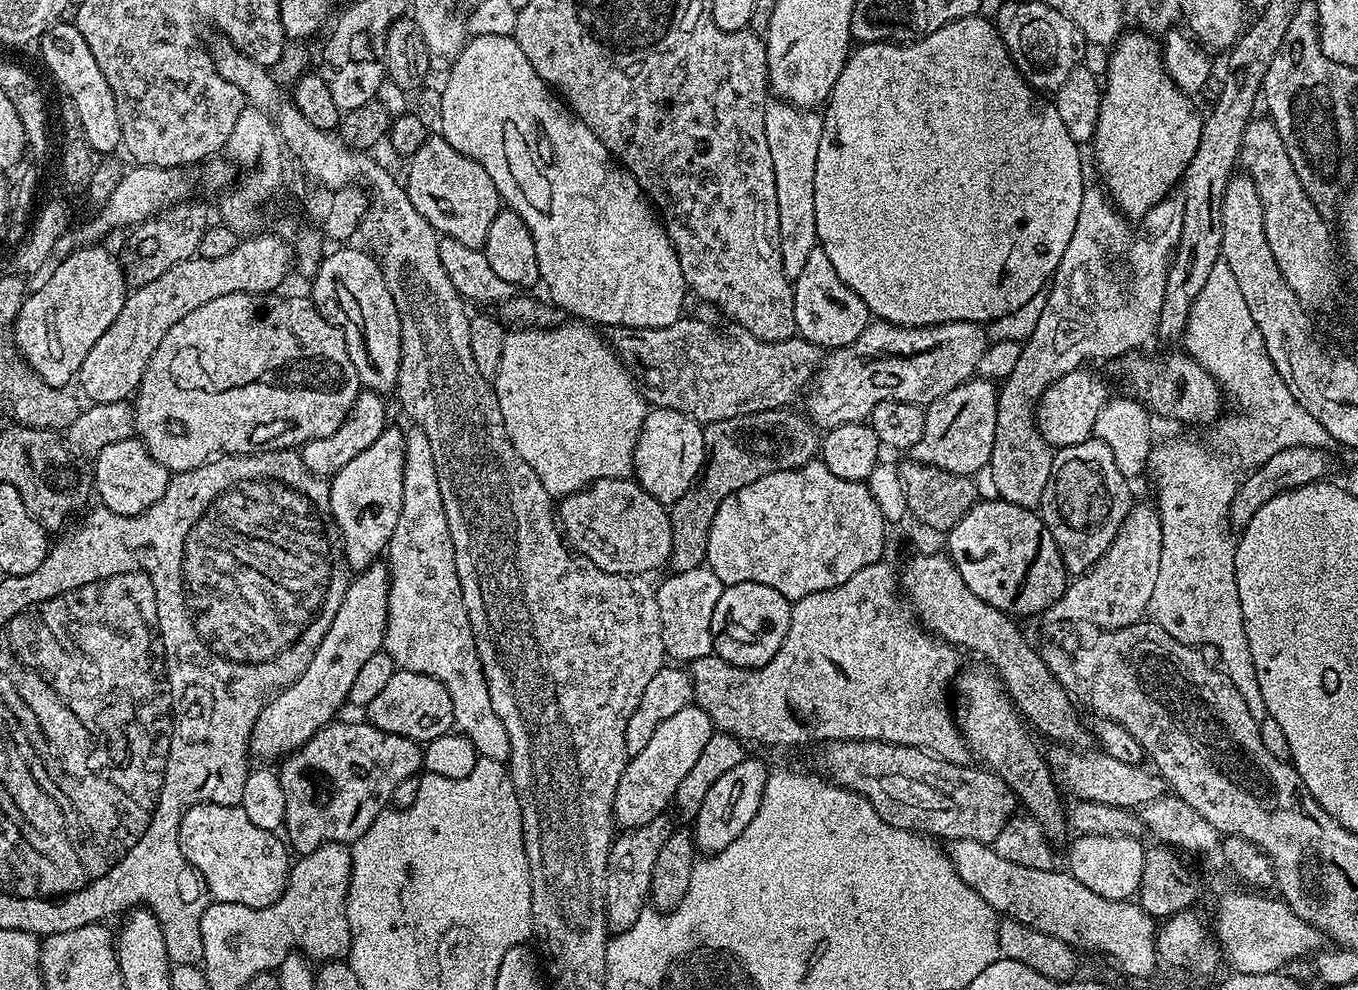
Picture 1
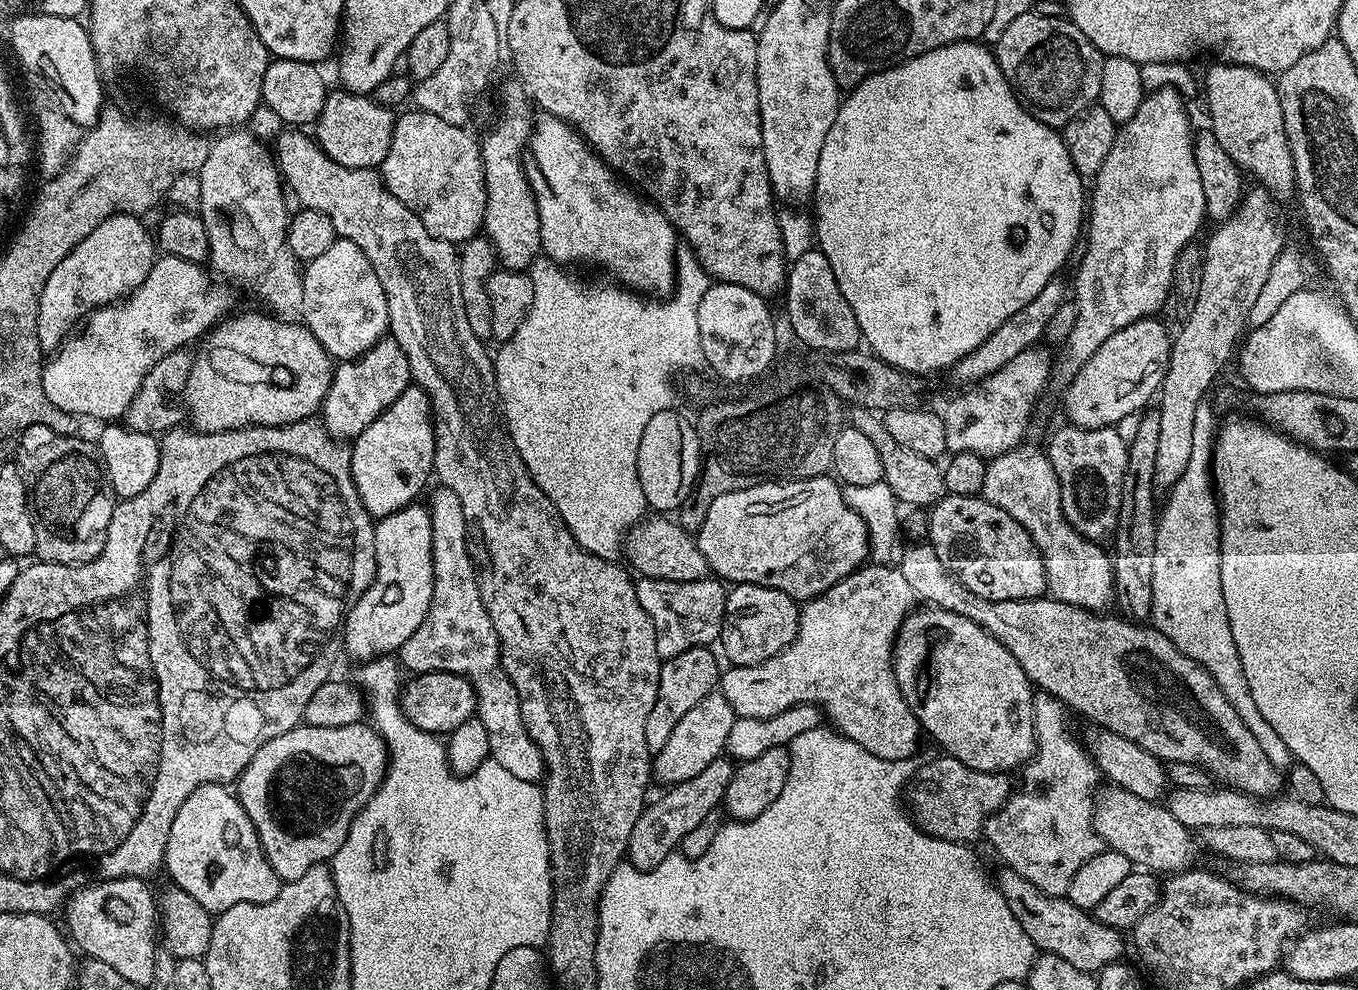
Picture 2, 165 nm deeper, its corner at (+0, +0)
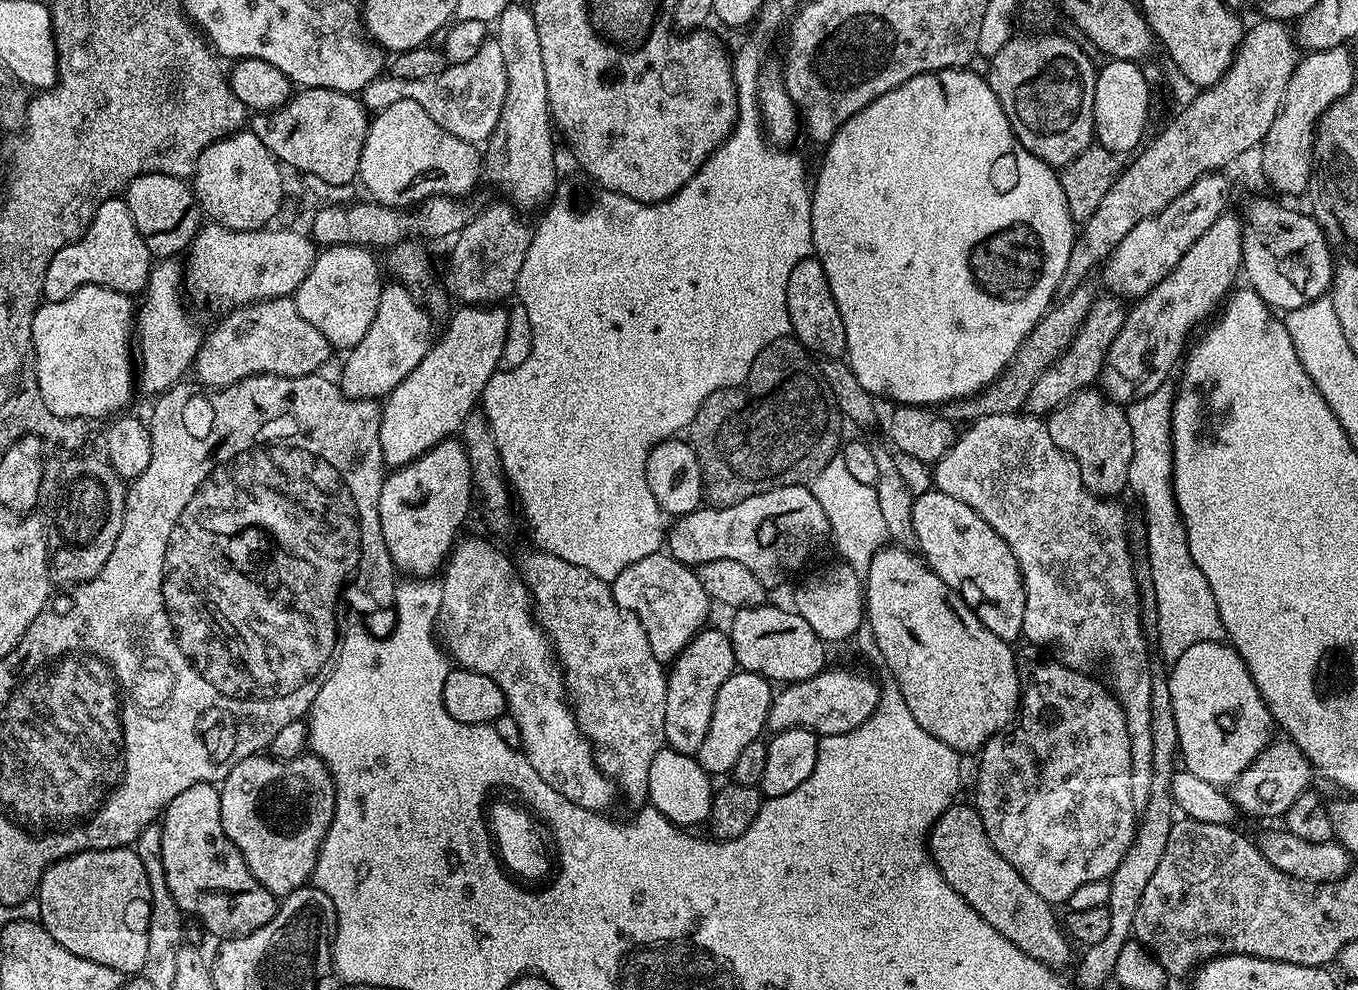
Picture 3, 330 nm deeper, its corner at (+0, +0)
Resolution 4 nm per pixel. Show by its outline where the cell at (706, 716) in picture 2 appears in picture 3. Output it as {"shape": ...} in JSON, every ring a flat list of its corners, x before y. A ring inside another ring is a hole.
{"shape":[[737,670,730,678,726,678,726,682,722,682,722,690,718,690,718,698,714,698,714,714,710,718,710,730,706,730,706,739,695,755,696,761,707,770,709,776,719,778,723,772,724,775,731,773,734,762,738,762,738,758,742,755,742,750,746,750,750,742,761,739,760,731,765,731,773,695,774,688,770,681,753,672]]}

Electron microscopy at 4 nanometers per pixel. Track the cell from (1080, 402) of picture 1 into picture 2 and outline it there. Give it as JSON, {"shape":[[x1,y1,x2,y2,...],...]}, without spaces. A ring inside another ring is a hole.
{"shape":[[1145,318,1118,330,1118,334,1110,334,1110,338,1106,338,1106,342,1102,342,1102,346,1090,354,1078,374,1067,381,1068,389,1064,392,1067,423,1074,428,1110,428,1120,423,1122,418,1143,413,1159,393,1160,383,1168,369,1171,349,1172,336,1160,318]]}

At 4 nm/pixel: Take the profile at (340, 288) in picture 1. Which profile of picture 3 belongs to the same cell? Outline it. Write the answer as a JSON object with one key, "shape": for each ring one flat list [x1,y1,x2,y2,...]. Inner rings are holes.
{"shape":[[353,244,328,246,317,255,314,266,296,287,294,299,298,314,318,330,333,349,351,350,366,338,370,322,378,314,378,300,382,287,380,268,367,247]]}

